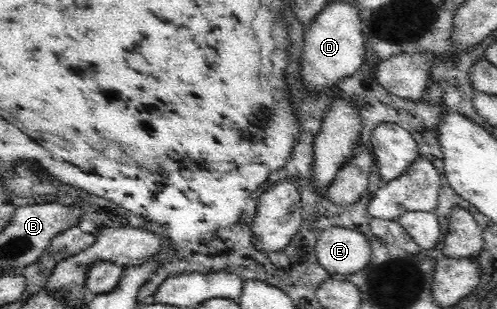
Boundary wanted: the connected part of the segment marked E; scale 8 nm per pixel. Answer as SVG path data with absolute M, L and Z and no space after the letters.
M330 226L316 241L316 258L331 274L346 276L363 270L372 256L372 245L359 231Z

